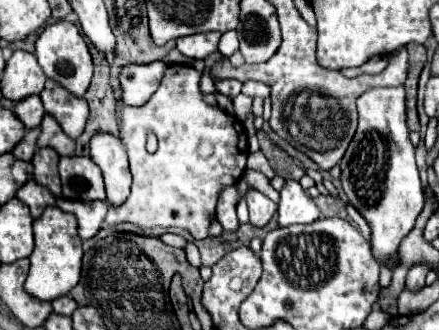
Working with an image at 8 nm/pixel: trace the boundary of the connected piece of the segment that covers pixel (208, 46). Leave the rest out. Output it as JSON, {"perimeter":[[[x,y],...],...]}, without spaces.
{"perimeter":[[[207,32],[197,36],[183,36],[177,40],[177,50],[187,58],[205,58],[217,50],[219,32]]]}

